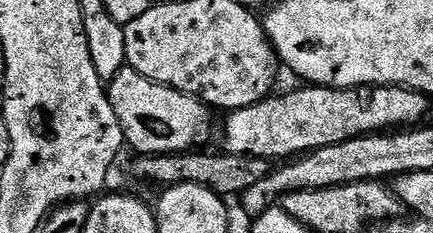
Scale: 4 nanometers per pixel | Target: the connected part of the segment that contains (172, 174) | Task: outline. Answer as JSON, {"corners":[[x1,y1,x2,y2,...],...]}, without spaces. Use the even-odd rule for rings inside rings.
{"corners":[[188,151,186,153,140,154,134,159,131,171,135,178,151,183,161,183,160,186,170,187,183,185,185,182,204,186,222,197,240,196,249,187,267,177,268,160,264,157,249,157,218,151,219,153,203,153,207,151]]}

